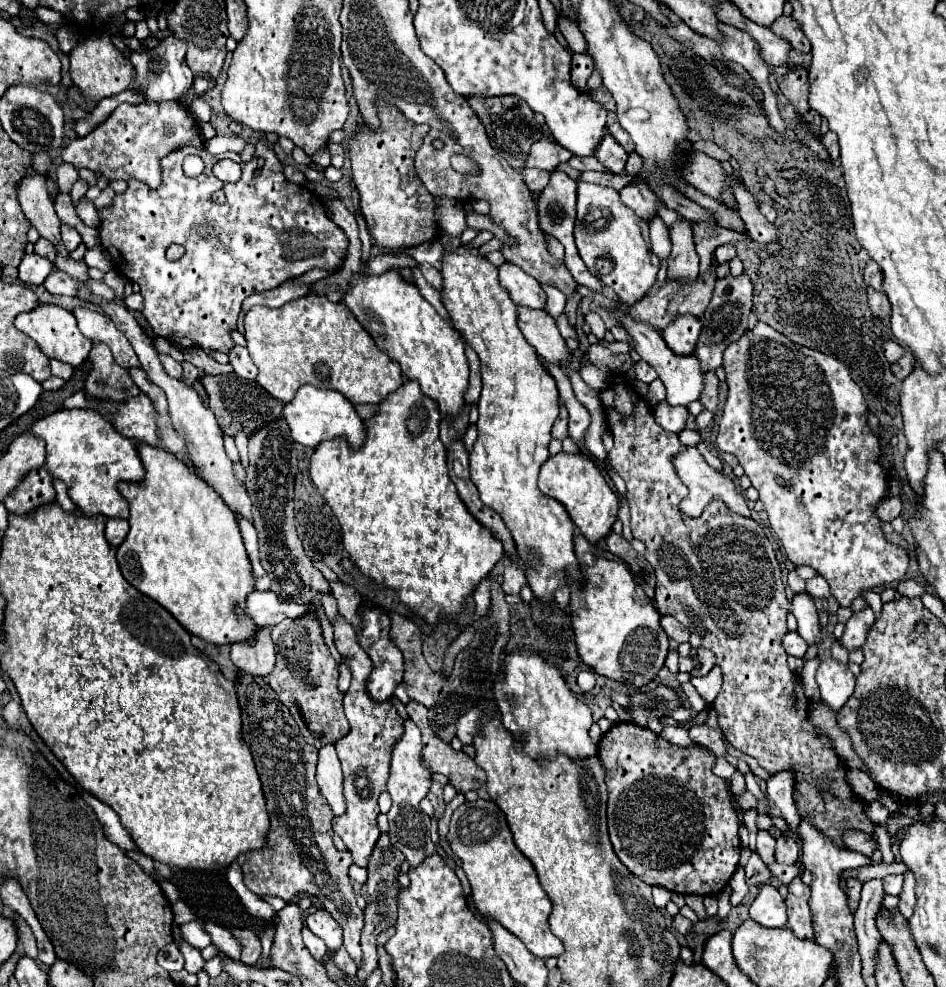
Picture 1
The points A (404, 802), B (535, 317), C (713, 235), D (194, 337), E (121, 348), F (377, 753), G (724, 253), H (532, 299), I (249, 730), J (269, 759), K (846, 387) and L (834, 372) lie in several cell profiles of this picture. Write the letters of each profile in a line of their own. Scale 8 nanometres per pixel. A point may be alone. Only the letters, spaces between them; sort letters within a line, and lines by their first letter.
A
B
C
D
E
F
G
H
I J
K L

